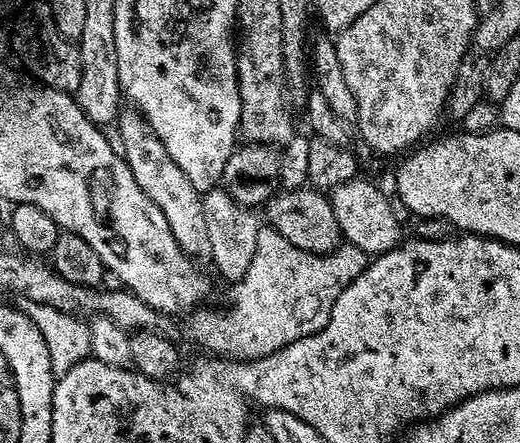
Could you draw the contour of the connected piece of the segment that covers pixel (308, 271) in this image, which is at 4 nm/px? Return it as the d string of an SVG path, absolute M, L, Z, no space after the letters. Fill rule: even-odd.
M258 228L255 256L247 275L236 282L237 302L230 309L201 307L192 314L193 337L213 355L254 361L318 333L335 307L335 299L369 266L370 254L342 243L332 253L308 253L283 239L277 229Z

